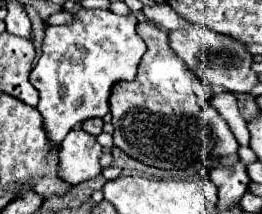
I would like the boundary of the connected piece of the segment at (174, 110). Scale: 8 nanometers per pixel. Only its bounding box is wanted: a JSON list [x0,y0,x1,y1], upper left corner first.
[110,23,238,169]

